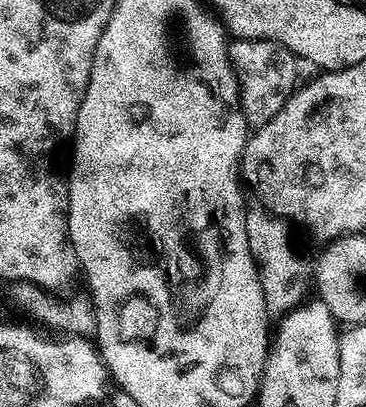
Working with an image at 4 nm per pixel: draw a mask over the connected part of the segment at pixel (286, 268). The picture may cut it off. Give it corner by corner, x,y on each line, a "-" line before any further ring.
264,209
246,210
245,232
253,259
257,262
257,272
263,285
265,307
270,316
284,317
306,302
308,291
311,291
311,267
293,248
293,239
289,236
290,224
278,215
270,215

